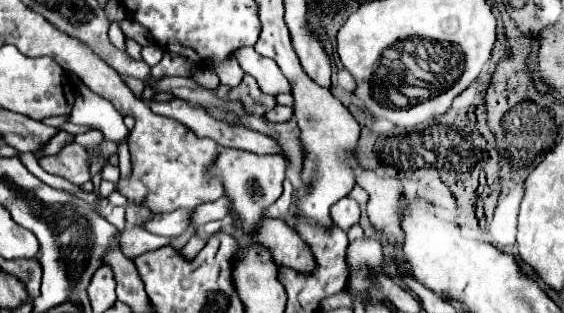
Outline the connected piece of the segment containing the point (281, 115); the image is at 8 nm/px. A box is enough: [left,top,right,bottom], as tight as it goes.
[266,106,292,122]

